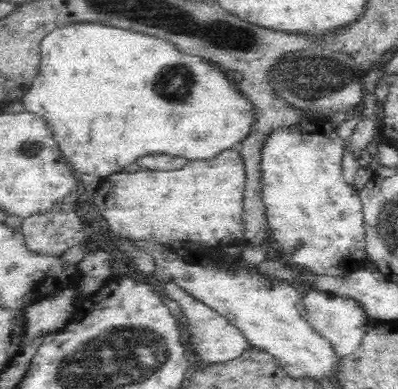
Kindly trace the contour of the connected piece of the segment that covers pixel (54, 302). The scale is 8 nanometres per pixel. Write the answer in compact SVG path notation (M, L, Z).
M58 291L40 299L38 303L30 305L24 313L23 335L26 341L34 341L38 337L52 334L64 326L73 317L74 293L72 291Z

